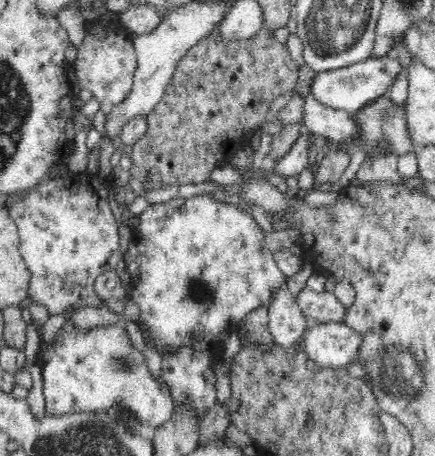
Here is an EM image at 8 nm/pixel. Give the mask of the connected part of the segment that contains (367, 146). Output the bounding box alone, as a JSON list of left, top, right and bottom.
[330,93,417,159]

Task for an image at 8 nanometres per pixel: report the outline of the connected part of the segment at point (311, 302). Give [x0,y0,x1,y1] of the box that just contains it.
[296,287,346,323]

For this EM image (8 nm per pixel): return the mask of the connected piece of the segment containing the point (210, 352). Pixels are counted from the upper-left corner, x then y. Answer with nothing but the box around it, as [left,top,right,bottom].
[123,194,288,418]

